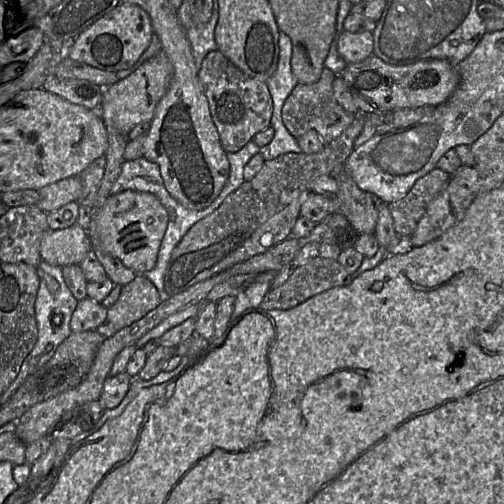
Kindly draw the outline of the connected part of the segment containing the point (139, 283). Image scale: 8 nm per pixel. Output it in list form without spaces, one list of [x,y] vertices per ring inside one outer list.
[[[137,274],[131,282],[122,286],[117,301],[107,309],[106,318],[103,323],[96,328],[96,332],[108,338],[122,328],[141,319],[148,312],[156,308],[160,302],[160,295],[156,286],[145,276]]]

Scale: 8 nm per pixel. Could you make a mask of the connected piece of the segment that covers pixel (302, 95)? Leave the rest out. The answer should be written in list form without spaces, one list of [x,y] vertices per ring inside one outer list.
[[[328,68],[322,69],[320,78],[312,84],[297,83],[282,107],[282,120],[289,133],[298,139],[309,130],[315,130],[321,137],[324,145],[333,141],[346,130],[355,115],[344,110],[336,101],[333,94],[335,74]]]

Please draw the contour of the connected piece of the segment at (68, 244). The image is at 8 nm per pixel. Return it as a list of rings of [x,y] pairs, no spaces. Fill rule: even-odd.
[[[74,224],[61,230],[47,229],[40,243],[41,261],[65,267],[79,265],[91,250],[86,230]]]

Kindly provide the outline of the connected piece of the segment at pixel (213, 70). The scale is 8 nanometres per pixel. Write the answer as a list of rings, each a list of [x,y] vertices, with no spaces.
[[[213,50],[206,55],[198,78],[226,153],[238,152],[255,134],[270,126],[273,102],[266,82],[246,75],[219,50]]]

